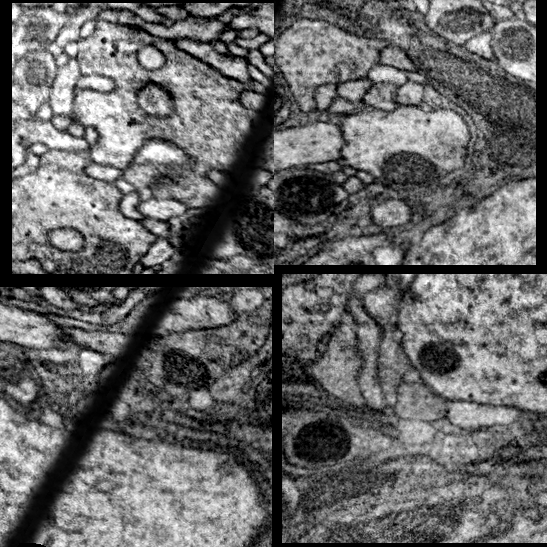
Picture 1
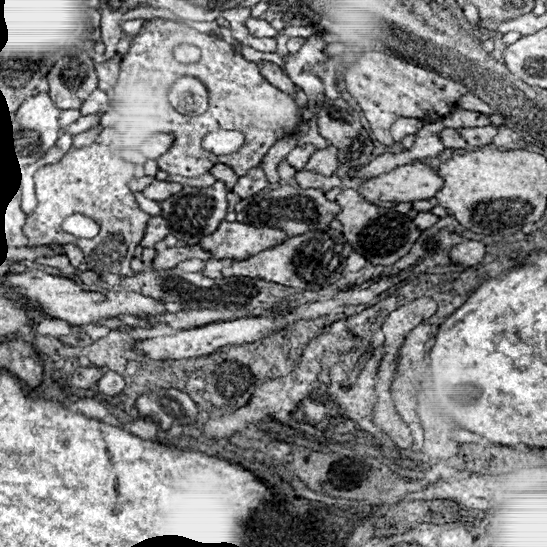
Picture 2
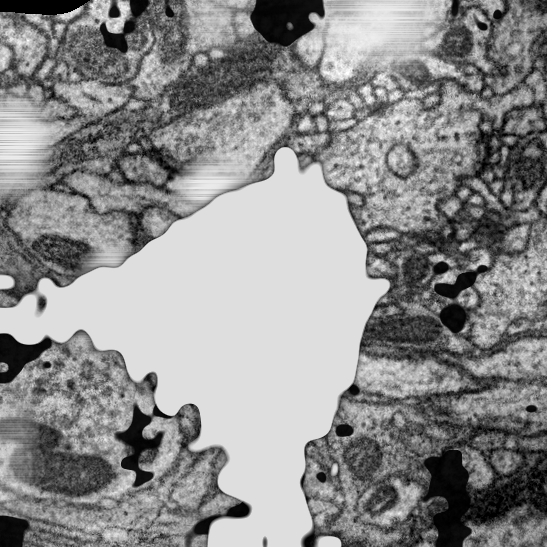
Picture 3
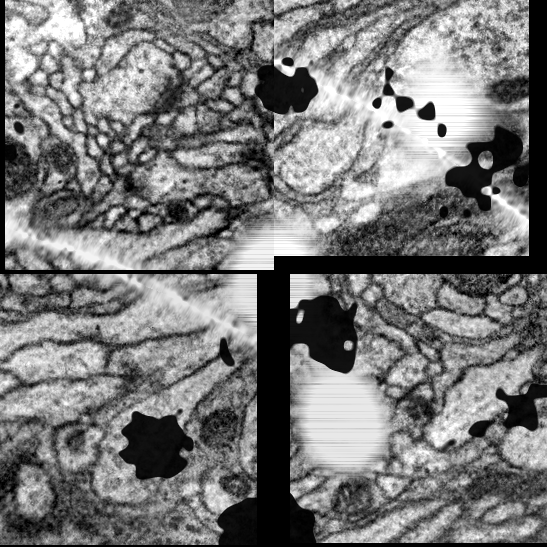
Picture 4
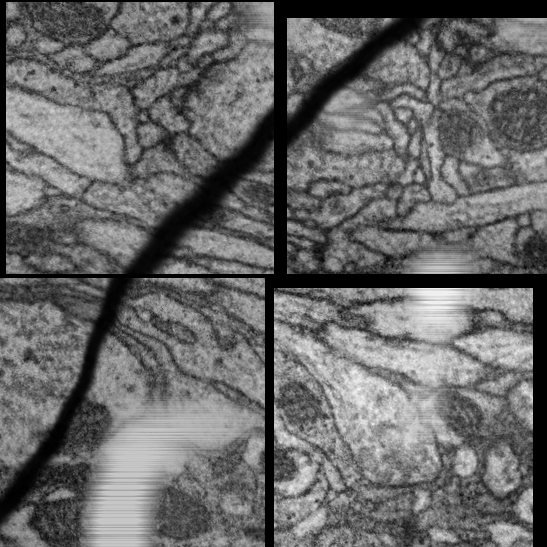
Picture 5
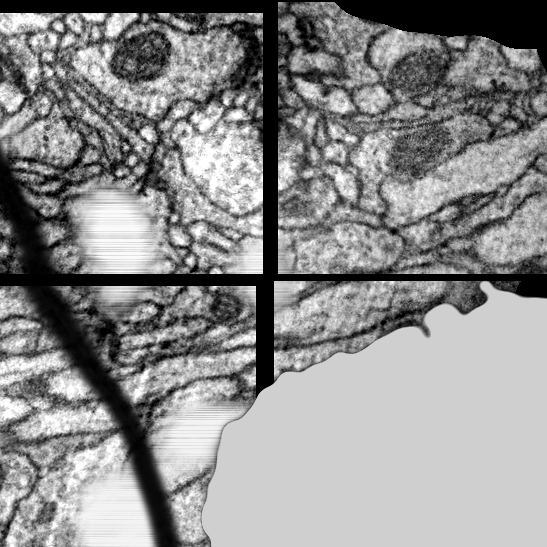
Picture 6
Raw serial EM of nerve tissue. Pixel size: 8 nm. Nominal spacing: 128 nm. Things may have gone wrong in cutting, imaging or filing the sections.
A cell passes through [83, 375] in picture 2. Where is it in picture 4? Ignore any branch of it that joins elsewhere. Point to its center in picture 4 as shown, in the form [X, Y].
[77, 443]

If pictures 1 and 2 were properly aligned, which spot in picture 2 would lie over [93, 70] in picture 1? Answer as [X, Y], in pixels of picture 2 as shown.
[128, 65]

